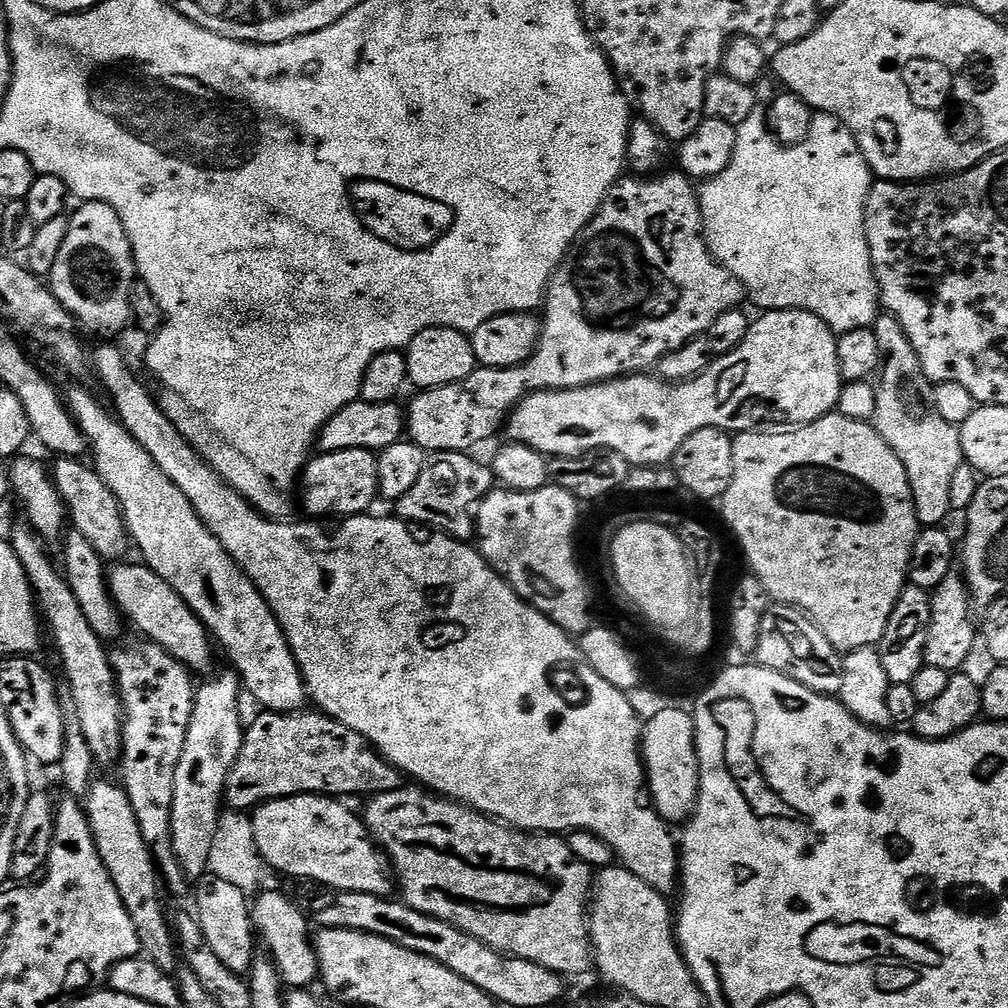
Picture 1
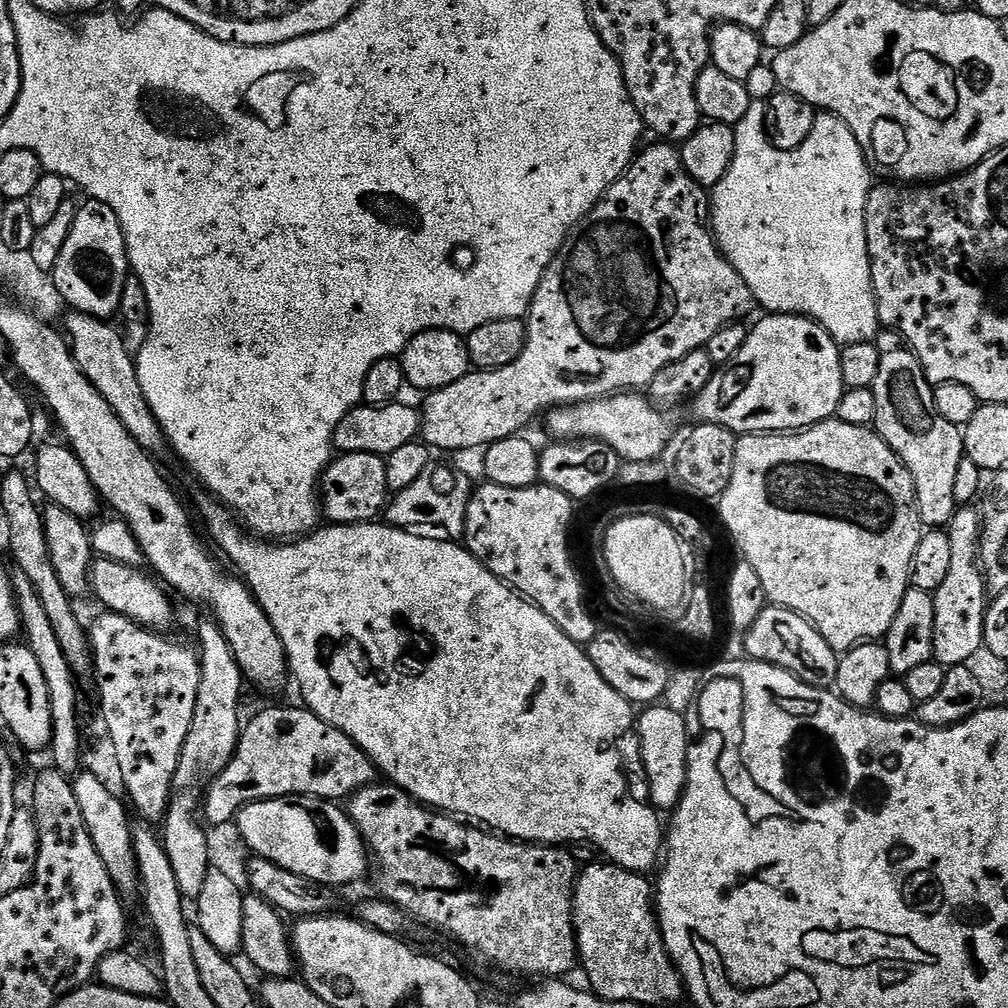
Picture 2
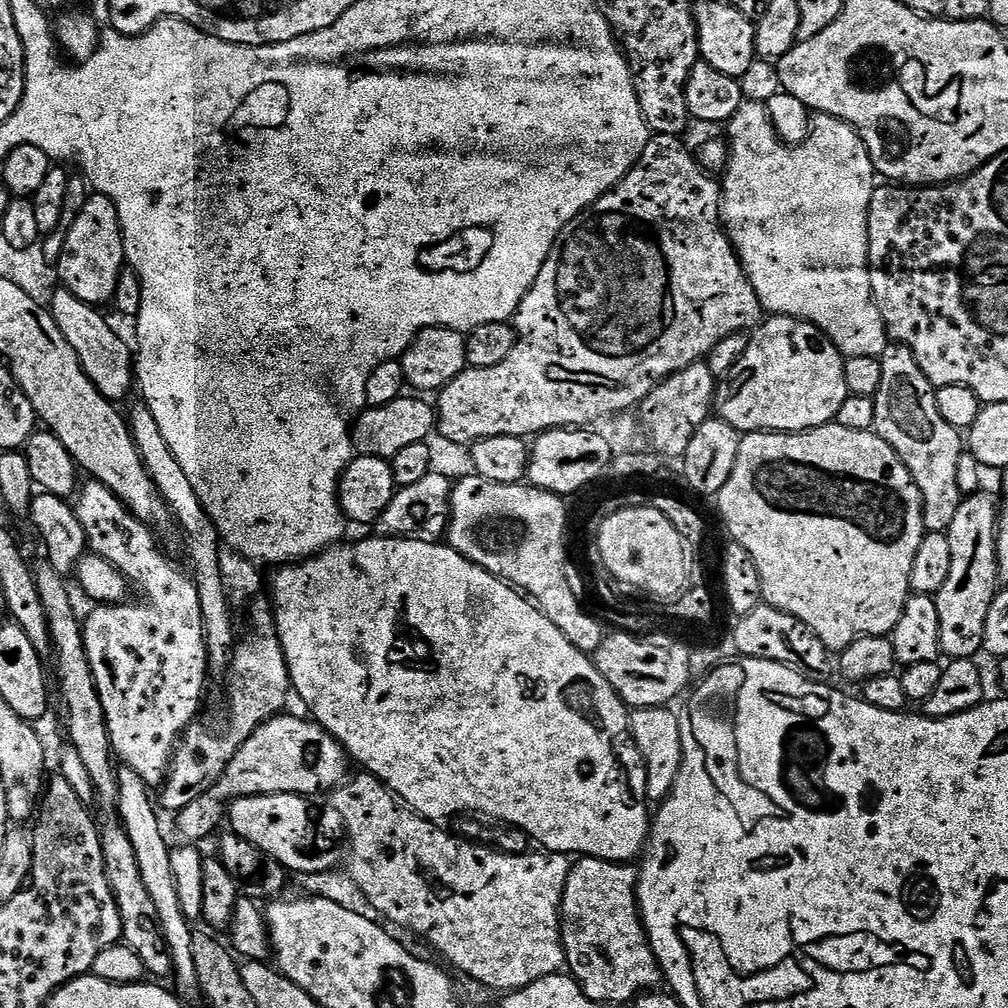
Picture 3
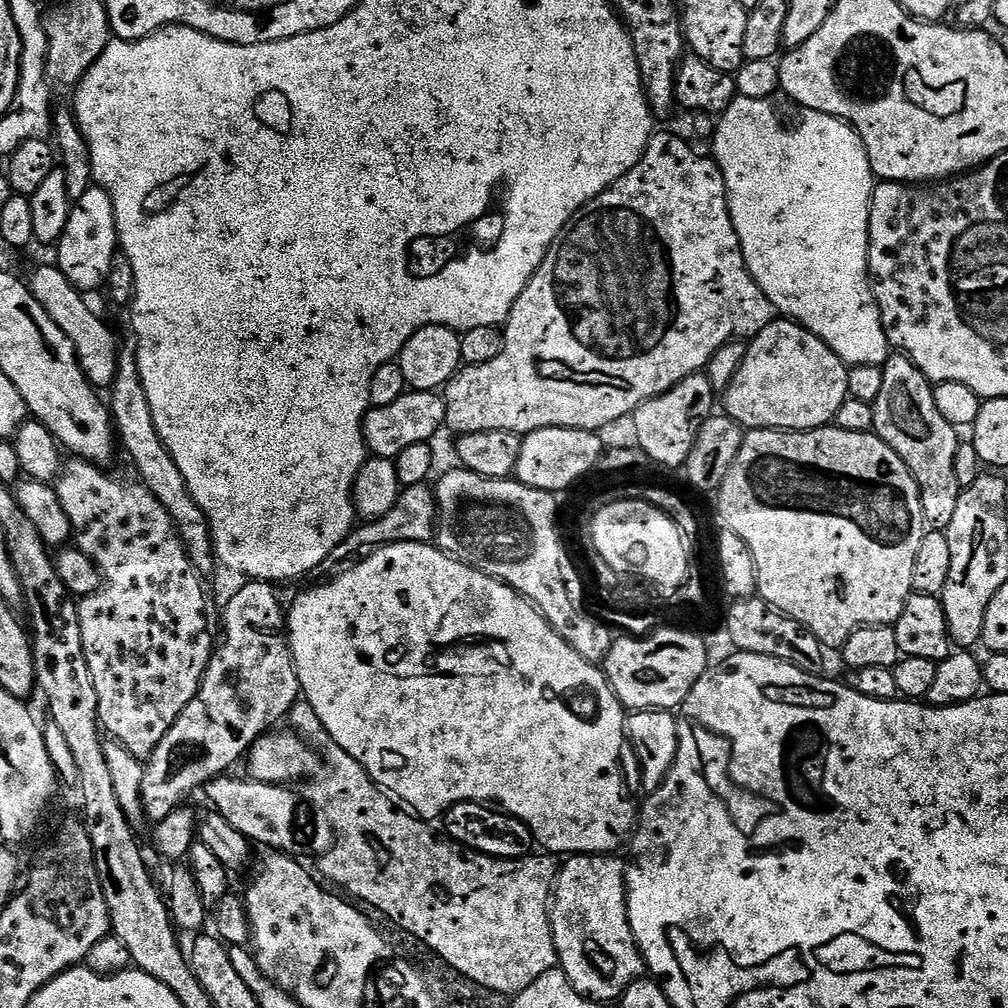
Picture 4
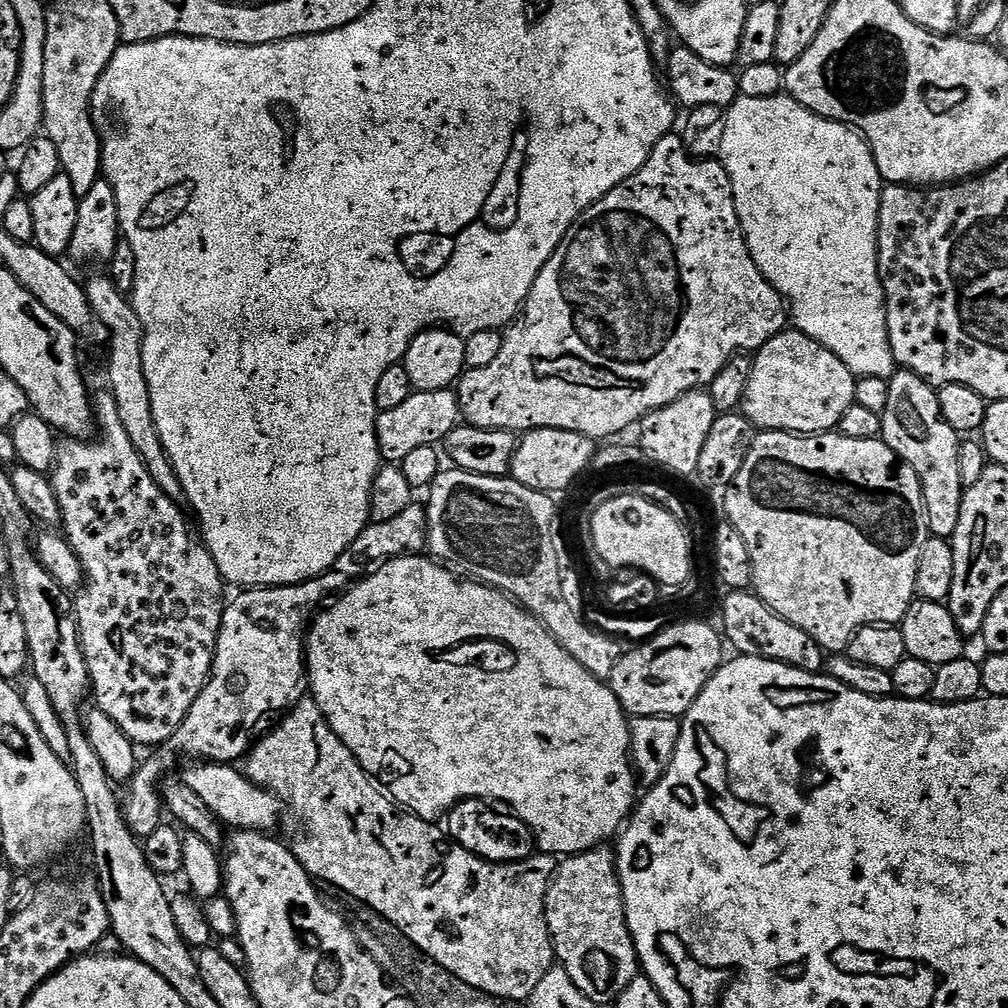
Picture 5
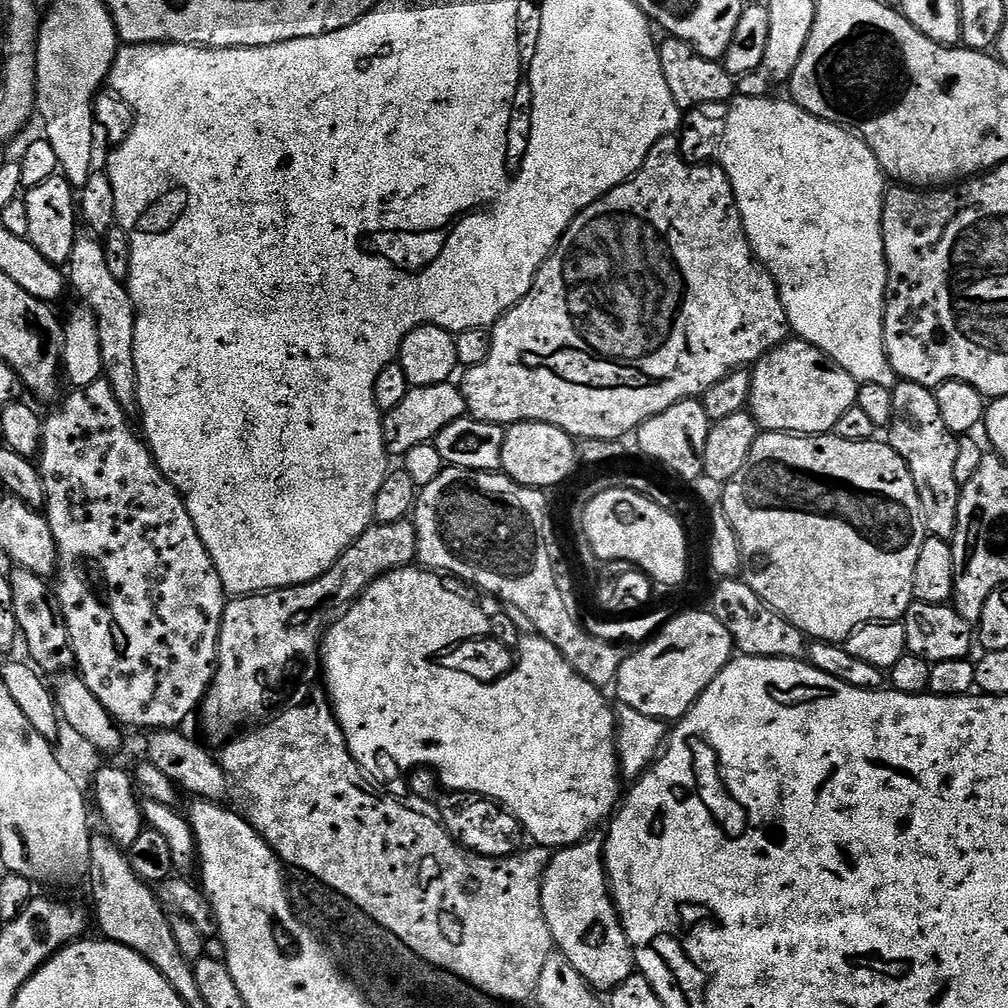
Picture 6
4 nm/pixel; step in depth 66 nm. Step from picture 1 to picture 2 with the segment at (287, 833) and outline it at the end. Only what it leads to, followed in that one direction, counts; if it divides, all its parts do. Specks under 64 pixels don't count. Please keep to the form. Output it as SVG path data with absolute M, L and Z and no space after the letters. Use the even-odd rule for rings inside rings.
M315 798L255 800L237 814L235 823L249 853L266 858L302 878L310 878L325 886L336 886L332 884L352 884L370 872L370 853L364 837L360 835L351 816L339 803Z

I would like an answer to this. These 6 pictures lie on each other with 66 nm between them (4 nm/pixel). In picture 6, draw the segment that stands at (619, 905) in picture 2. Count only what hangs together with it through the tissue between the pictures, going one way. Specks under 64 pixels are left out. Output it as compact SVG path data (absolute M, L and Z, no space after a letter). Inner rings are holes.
M593 834L569 848L553 851L540 885L542 910L553 945L589 988L608 994L634 974L636 957L612 900L608 869L604 866L604 842L603 835Z

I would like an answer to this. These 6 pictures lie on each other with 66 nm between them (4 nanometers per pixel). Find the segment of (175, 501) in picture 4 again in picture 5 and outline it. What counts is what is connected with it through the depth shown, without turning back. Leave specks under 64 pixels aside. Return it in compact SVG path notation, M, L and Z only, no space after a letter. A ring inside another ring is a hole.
M107 274L92 276L84 284L84 293L92 307L93 321L104 327L104 336L108 339L108 353L104 356L104 372L108 375L106 391L114 398L114 406L118 408L118 419L122 422L122 430L126 430L126 438L138 450L138 458L150 472L150 478L158 482L161 490L170 499L177 502L184 500L182 482L178 482L178 474L158 438L158 430L154 426L154 416L150 406L150 390L146 386L146 374L142 370L142 333L140 319L134 310L131 299L114 286L112 277Z

